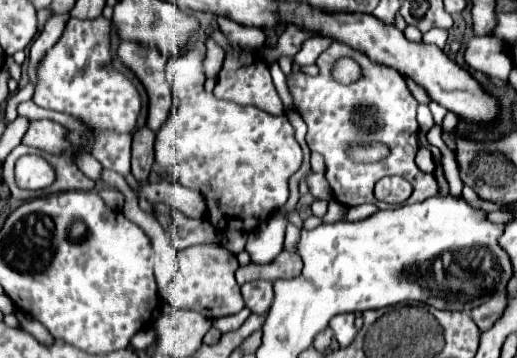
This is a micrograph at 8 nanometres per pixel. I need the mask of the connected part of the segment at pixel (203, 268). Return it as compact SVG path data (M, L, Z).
M211 242L211 244L195 244L177 254L177 260L181 264L179 268L179 280L175 282L173 294L165 294L165 300L173 304L175 308L183 310L195 310L201 314L207 314L207 318L221 318L229 314L237 314L245 308L245 302L241 298L241 288L235 282L235 270L239 268L237 258L233 252L229 252L225 246Z

